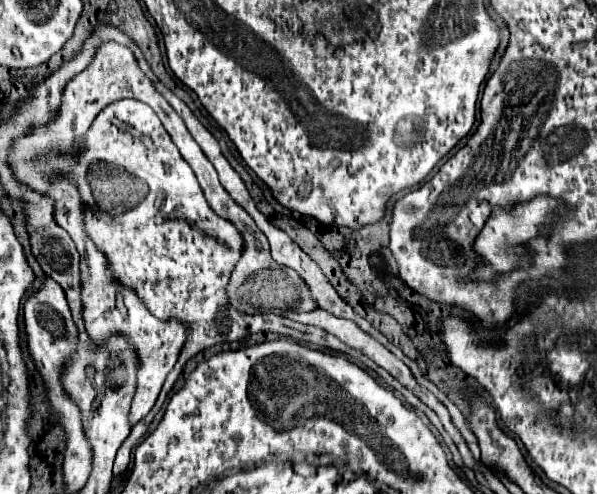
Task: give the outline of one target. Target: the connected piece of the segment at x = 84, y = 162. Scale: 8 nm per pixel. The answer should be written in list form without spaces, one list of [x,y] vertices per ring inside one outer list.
[[[123,99],[105,107],[93,121],[89,133],[85,135],[83,153],[71,159],[69,171],[85,199],[87,233],[97,243],[97,247],[107,255],[115,279],[135,289],[137,295],[143,299],[143,303],[149,305],[149,311],[159,319],[179,317],[189,327],[189,339],[185,341],[185,347],[179,355],[175,369],[167,377],[167,385],[173,387],[183,365],[199,351],[205,351],[219,343],[239,341],[259,331],[271,331],[271,333],[289,337],[297,343],[309,343],[315,347],[333,349],[337,353],[343,353],[349,359],[357,359],[357,363],[375,371],[381,377],[383,369],[377,367],[369,357],[347,347],[337,337],[325,331],[283,331],[283,319],[279,315],[249,317],[247,313],[235,311],[227,303],[225,285],[233,265],[241,257],[241,247],[243,247],[241,235],[229,221],[213,213],[213,209],[203,197],[203,191],[197,183],[197,177],[193,175],[193,169],[183,161],[175,143],[169,139],[169,133],[163,129],[159,117],[149,105],[135,99]]]

